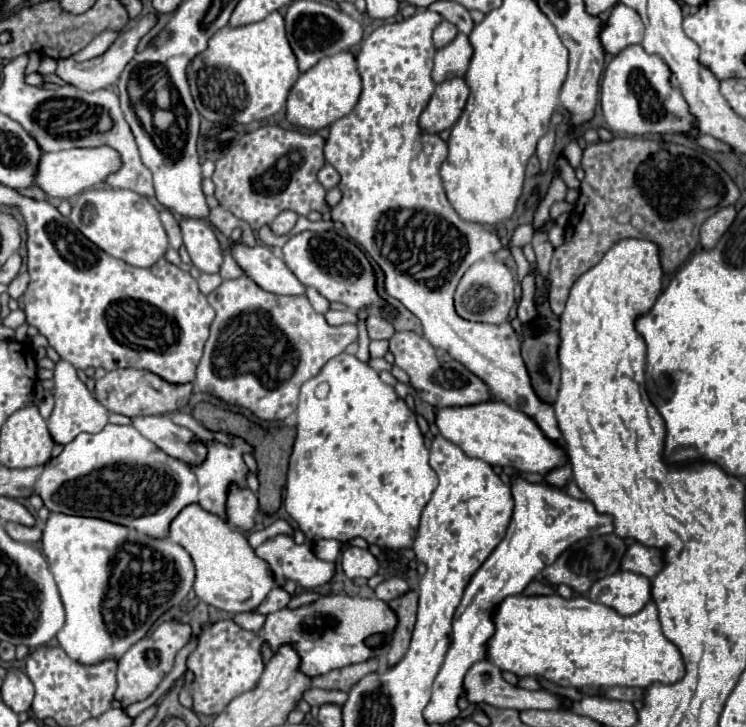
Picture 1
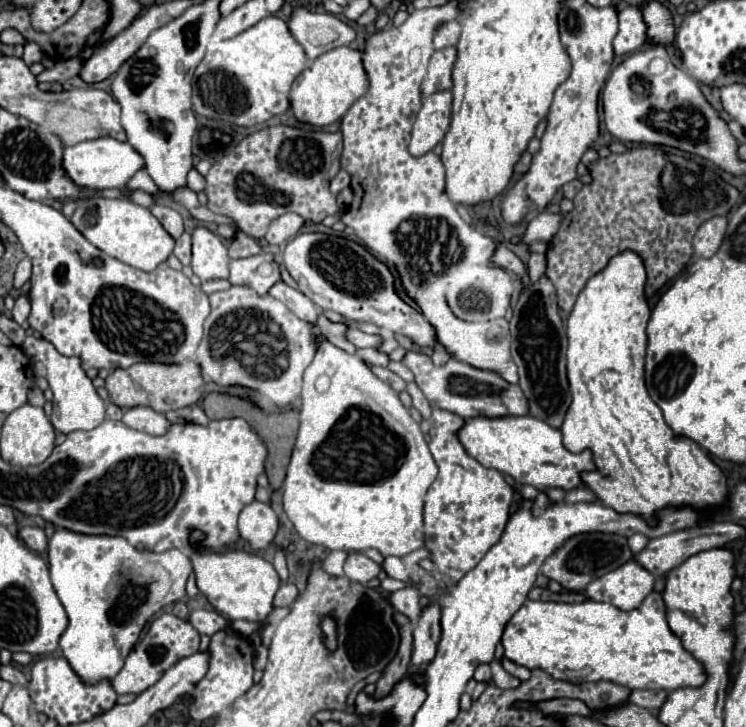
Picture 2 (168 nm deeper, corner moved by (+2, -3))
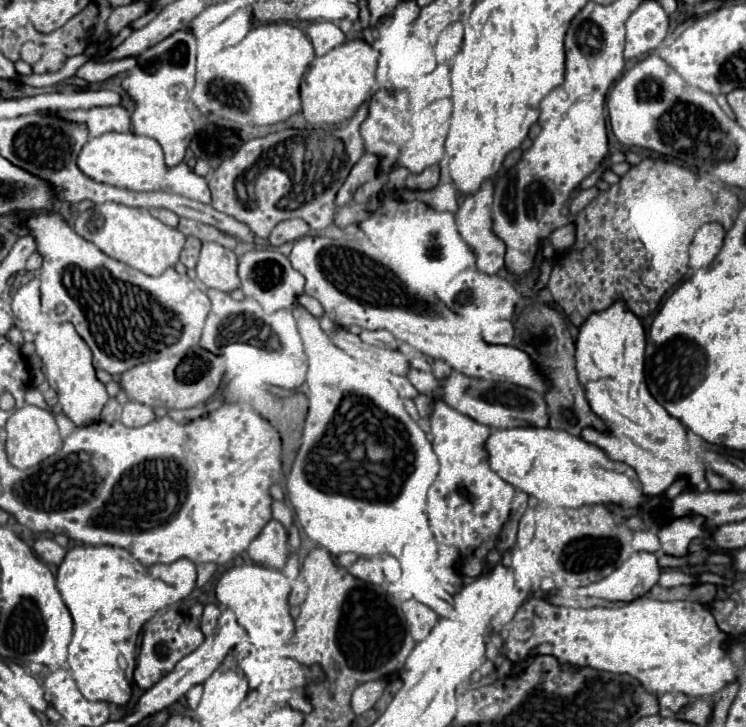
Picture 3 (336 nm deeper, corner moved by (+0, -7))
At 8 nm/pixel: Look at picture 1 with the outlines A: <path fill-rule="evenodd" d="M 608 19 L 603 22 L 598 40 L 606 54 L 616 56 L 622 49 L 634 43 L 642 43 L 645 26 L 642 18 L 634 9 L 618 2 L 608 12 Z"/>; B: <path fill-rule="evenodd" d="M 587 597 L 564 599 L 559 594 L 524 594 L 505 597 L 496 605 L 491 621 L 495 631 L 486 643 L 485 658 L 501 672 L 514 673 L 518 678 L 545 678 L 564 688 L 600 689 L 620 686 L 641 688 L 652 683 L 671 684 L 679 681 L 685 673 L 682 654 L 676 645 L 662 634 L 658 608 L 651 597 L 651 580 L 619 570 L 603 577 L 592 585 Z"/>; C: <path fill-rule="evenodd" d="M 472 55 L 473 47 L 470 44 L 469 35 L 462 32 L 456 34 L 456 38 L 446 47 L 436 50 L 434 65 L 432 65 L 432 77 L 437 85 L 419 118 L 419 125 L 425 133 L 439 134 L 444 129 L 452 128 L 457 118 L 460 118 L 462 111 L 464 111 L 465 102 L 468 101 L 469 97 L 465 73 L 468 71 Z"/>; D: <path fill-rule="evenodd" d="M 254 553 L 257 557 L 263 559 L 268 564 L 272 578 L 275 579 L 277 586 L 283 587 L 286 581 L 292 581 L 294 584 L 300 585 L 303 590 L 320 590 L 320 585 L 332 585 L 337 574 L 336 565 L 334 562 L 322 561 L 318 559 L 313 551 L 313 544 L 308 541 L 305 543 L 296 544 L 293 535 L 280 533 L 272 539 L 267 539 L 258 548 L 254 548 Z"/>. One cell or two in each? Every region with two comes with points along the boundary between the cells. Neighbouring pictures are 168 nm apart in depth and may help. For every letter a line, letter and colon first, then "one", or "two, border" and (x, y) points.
A: one
B: two, border (587, 597), (625, 615), (640, 610), (650, 599)
C: two, border (464, 78), (462, 76), (454, 76), (437, 83)
D: one

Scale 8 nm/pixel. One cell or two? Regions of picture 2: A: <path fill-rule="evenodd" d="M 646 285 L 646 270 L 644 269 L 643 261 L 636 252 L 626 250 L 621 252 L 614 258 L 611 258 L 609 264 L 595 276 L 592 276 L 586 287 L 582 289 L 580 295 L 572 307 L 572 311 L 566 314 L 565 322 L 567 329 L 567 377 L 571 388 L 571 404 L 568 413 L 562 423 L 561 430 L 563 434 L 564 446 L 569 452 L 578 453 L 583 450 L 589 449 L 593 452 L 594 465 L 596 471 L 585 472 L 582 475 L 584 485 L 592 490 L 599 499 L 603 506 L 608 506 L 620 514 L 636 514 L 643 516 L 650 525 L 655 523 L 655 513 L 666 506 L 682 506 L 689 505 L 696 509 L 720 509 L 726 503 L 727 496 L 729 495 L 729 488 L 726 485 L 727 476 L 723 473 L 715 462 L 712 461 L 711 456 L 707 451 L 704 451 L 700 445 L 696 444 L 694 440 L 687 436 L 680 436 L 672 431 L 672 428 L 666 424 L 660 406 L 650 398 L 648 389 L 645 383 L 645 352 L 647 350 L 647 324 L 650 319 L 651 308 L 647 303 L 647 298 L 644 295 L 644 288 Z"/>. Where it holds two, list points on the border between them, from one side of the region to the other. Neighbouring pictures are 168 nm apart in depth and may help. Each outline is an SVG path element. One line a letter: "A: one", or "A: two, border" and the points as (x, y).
A: one

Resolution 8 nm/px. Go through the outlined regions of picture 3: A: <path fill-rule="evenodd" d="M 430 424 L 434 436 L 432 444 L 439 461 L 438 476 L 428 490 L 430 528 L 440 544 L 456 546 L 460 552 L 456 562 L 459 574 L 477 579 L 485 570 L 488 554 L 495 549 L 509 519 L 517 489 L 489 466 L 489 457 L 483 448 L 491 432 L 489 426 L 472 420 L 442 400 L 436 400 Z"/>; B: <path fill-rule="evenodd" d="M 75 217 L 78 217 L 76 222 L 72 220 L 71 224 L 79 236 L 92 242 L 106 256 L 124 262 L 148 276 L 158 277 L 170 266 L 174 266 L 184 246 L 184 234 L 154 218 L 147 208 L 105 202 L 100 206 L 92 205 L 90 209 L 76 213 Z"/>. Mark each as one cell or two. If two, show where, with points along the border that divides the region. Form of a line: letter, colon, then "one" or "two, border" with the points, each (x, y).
A: one
B: one

